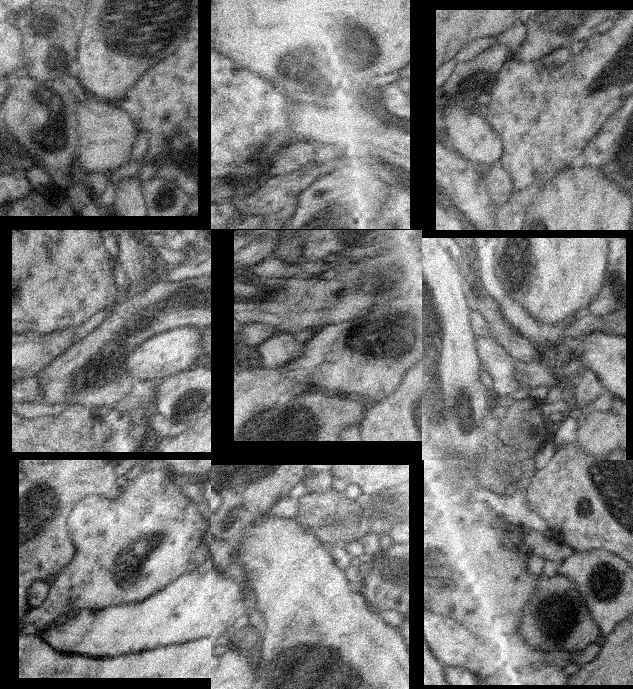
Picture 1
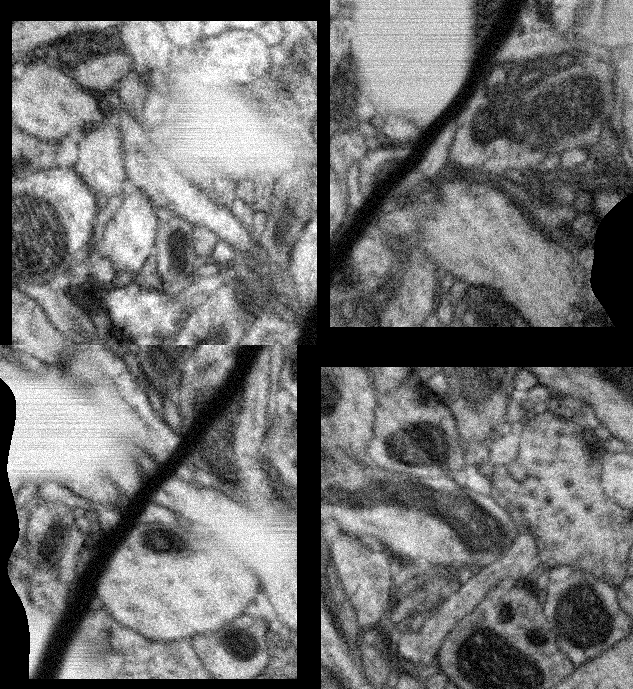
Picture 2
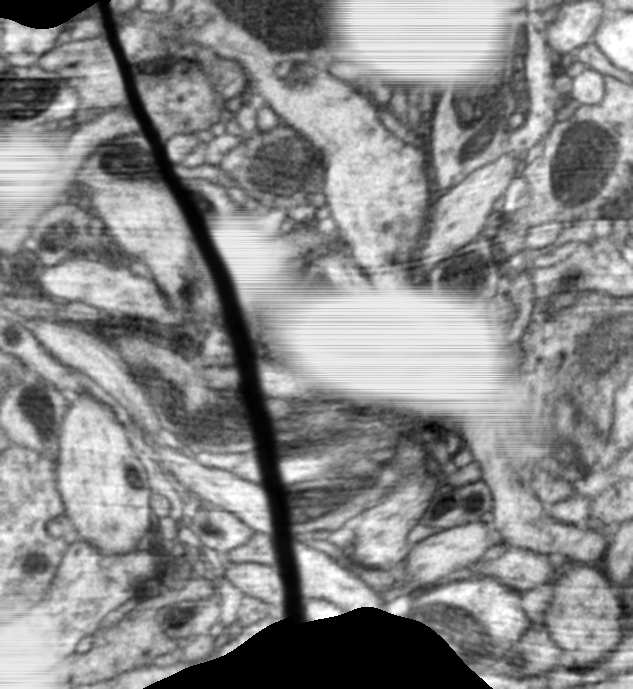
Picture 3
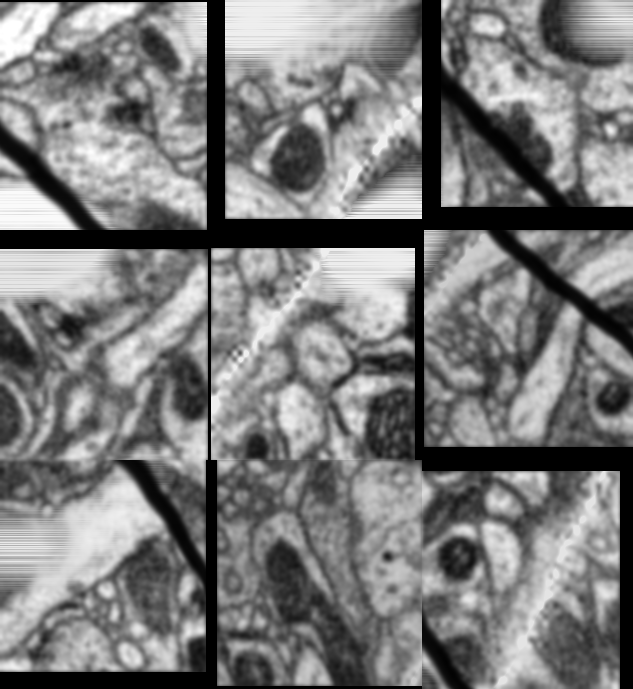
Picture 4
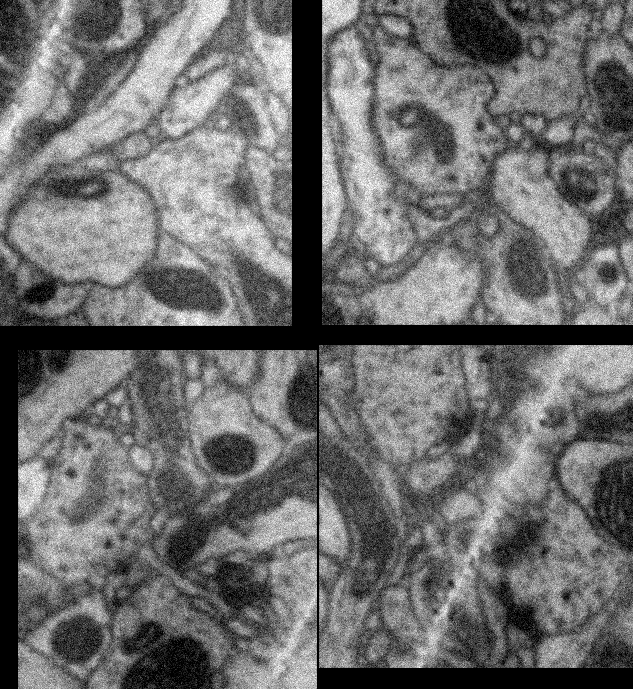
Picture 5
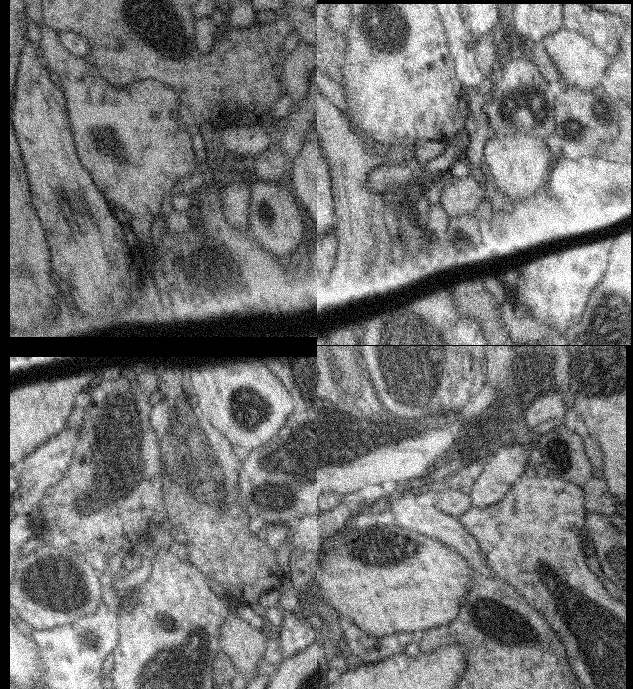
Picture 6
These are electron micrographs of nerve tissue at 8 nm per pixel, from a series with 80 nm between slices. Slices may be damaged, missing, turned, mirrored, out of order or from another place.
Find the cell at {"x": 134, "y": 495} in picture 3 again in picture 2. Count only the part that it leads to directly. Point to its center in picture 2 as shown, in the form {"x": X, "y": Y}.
{"x": 164, "y": 582}

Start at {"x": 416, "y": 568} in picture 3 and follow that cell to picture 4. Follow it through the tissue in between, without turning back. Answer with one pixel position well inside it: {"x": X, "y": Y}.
{"x": 301, "y": 413}

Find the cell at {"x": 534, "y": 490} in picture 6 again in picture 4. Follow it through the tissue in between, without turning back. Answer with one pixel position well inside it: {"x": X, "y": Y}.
{"x": 86, "y": 143}

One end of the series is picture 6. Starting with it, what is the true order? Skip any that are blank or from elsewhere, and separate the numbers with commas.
6, 1, 5, 4, 2, 3

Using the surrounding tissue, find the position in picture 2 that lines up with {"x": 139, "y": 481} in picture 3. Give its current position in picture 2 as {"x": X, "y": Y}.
{"x": 150, "y": 533}

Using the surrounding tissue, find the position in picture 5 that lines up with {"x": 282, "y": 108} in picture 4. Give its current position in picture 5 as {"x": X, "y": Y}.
{"x": 57, "y": 589}

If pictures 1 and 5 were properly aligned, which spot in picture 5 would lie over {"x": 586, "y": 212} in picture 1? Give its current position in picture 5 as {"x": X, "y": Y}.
{"x": 108, "y": 238}

